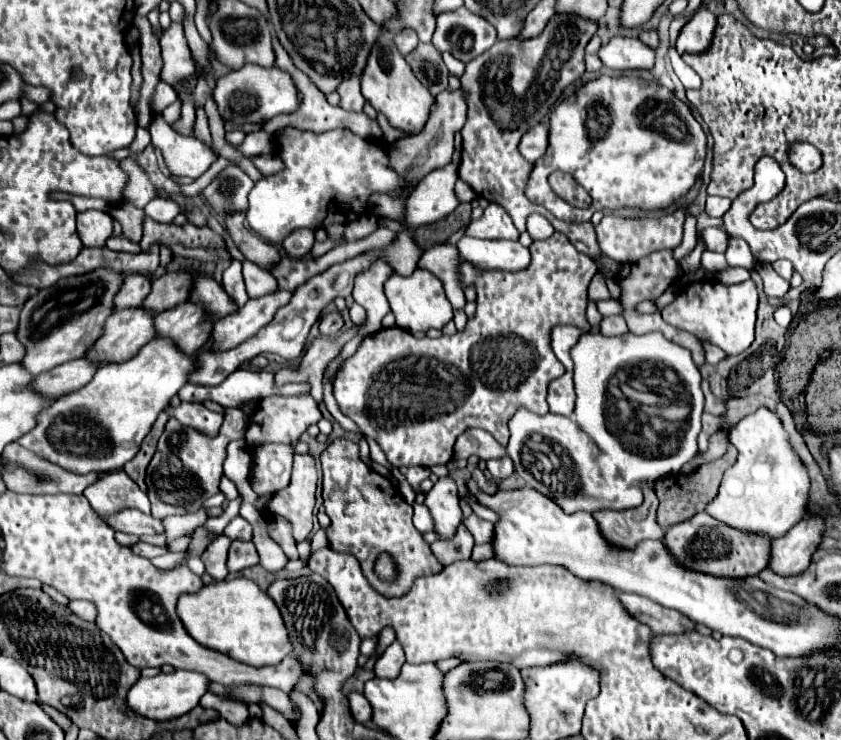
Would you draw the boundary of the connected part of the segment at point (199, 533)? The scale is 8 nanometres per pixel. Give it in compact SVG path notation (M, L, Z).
M200 525L194 533L192 533L192 541L190 541L190 545L188 545L188 549L186 549L186 559L180 563L180 565L184 565L190 557L196 557L196 555L202 555L204 553L204 549L208 547L208 543L212 541L212 539L216 539L218 535L216 533L212 533L212 531L208 531L204 525Z

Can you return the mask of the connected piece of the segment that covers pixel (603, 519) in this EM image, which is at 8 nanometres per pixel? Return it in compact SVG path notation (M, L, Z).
M646 485L644 489L644 503L636 509L628 511L598 511L596 521L600 529L612 543L620 543L620 547L636 547L636 543L644 539L662 539L664 529L656 521L658 499L656 493L650 491Z

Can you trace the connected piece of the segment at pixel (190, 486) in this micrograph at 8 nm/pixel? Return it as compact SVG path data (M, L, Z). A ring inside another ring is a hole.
M228 409L224 423L220 427L220 433L216 437L204 435L192 427L184 427L176 419L168 419L164 433L158 441L158 451L154 459L148 465L146 471L146 485L148 485L148 497L152 503L152 515L158 519L164 519L168 515L176 513L192 513L200 509L200 505L216 495L220 489L220 477L222 477L222 465L226 459L226 445L232 439L242 439L246 431L248 415L244 415L238 409Z

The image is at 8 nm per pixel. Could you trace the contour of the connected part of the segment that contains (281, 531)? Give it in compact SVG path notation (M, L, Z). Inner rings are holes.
M268 515L268 535L284 549L284 553L290 559L298 559L298 551L296 551L296 541L292 537L292 525L288 519L284 519L282 515Z

